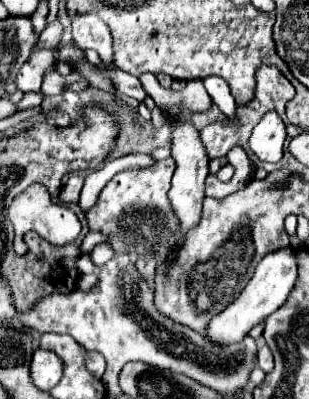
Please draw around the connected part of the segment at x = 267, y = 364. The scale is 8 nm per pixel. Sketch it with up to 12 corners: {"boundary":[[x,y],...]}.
{"boundary":[[268,346],[258,350],[258,366],[264,372],[274,368],[272,352]]}

